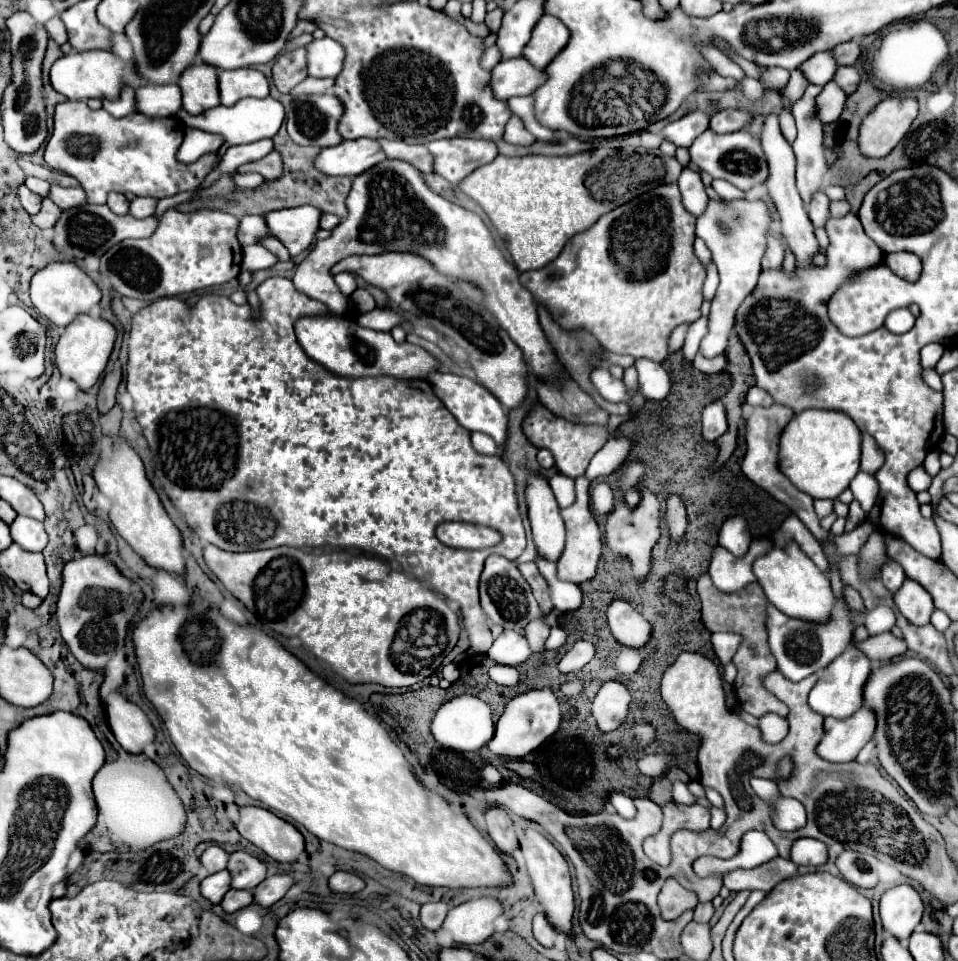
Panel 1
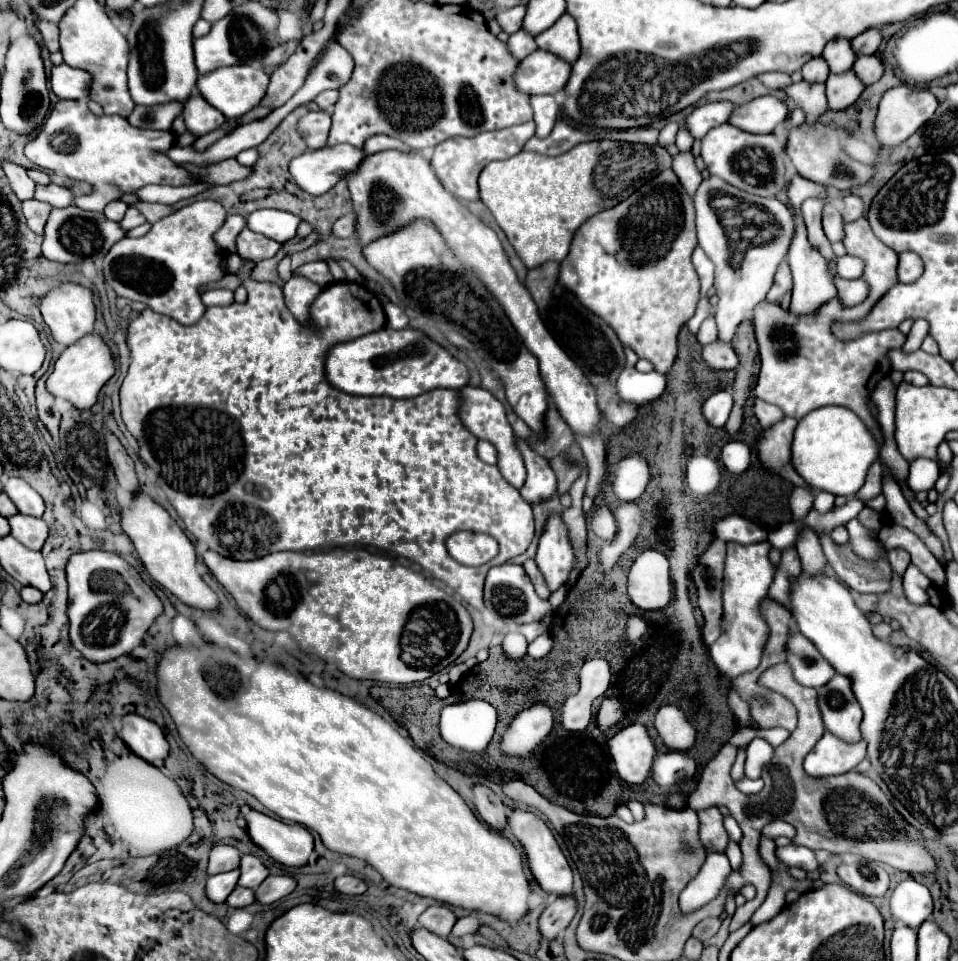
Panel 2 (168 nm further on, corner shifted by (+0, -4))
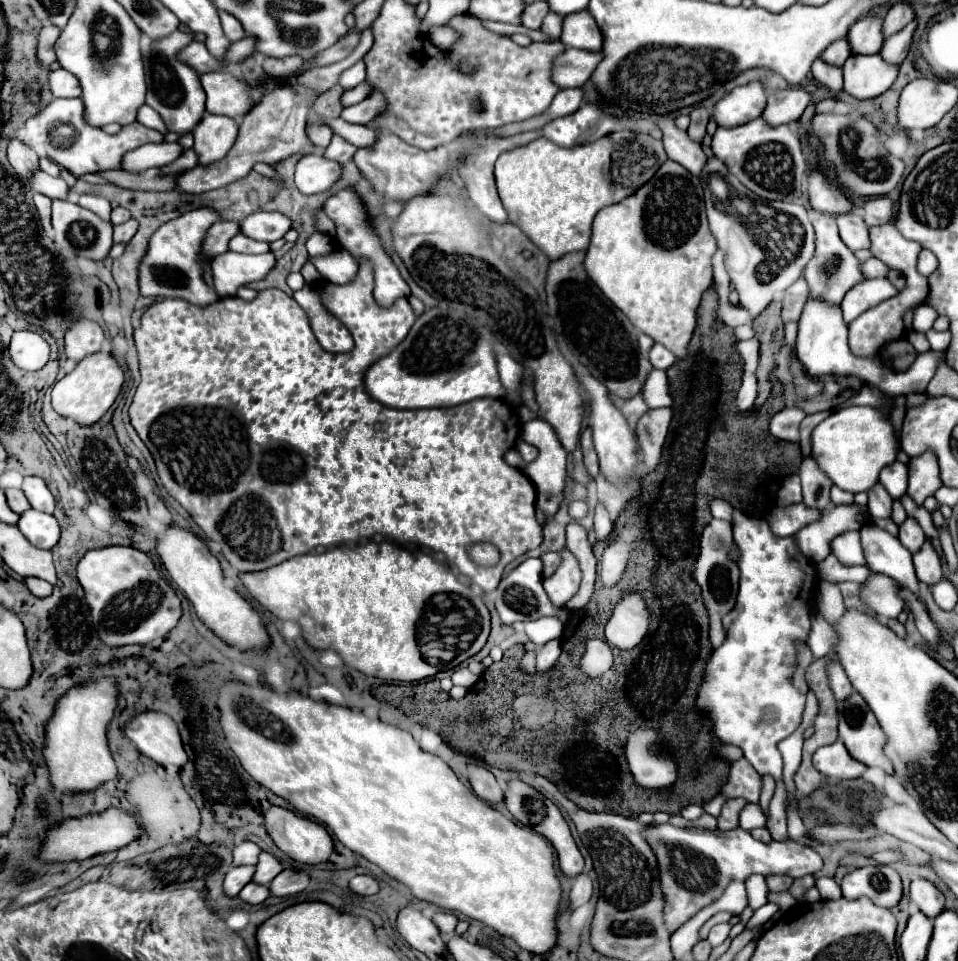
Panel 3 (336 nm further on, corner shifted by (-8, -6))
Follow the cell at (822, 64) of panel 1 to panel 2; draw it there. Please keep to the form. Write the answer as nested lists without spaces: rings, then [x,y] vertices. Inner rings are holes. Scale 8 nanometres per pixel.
[[[834,37],[832,41],[828,41],[822,57],[826,59],[832,73],[844,73],[844,71],[852,69],[854,61],[856,61],[856,51],[852,49],[850,39]]]

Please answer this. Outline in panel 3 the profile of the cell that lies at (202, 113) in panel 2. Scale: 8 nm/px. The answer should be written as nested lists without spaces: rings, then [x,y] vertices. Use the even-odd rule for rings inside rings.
[[[204,115],[204,119],[198,123],[194,135],[194,149],[200,157],[200,163],[212,163],[222,159],[228,149],[232,147],[236,135],[238,135],[238,123],[228,117],[218,115]]]

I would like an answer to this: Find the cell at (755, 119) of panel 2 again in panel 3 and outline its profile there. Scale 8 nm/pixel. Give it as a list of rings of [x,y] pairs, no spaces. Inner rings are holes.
[[[804,89],[772,91],[768,95],[768,103],[762,119],[774,127],[794,123],[802,117],[808,103],[810,103],[810,93],[806,93]]]

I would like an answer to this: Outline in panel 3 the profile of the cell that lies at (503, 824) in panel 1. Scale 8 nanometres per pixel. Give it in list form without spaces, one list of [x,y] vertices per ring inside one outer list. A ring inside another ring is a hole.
[[[470,765],[468,767],[468,775],[470,775],[470,785],[472,785],[472,791],[484,799],[486,803],[492,803],[492,805],[498,805],[504,801],[504,793],[496,781],[496,777],[486,769],[486,767],[480,767],[480,765]]]

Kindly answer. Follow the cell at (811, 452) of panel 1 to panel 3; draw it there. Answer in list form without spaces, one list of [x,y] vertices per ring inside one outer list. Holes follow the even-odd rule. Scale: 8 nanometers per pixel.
[[[842,407],[812,431],[812,459],[836,487],[850,493],[862,493],[876,485],[882,467],[896,461],[896,451],[898,439],[892,423],[876,407]]]

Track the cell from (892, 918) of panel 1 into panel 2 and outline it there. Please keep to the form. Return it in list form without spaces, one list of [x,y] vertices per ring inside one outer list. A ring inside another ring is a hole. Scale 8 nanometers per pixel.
[[[906,879],[906,881],[898,883],[898,887],[892,891],[890,909],[892,909],[892,917],[898,923],[904,923],[904,925],[916,929],[932,913],[930,891],[922,883],[914,881],[914,879]]]

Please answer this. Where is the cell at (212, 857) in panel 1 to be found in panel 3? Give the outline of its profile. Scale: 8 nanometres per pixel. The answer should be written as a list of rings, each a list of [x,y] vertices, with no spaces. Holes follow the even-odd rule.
[[[242,841],[240,845],[234,847],[234,861],[232,865],[238,867],[238,865],[256,865],[258,863],[258,853],[260,853],[260,847],[252,841]]]

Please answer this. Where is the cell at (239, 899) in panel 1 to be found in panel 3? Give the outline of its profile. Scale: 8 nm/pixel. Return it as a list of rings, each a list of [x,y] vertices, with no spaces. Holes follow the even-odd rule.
[[[248,883],[248,885],[238,893],[238,897],[240,897],[244,903],[248,903],[248,905],[258,905],[258,903],[262,903],[268,895],[270,895],[268,887],[266,887],[266,885],[256,885],[256,883]]]

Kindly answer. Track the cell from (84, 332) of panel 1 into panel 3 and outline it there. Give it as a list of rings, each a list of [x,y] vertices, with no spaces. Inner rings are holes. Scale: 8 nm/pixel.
[[[100,351],[100,353],[88,355],[76,365],[76,369],[72,373],[64,375],[60,381],[54,383],[54,387],[52,387],[52,407],[54,407],[56,413],[60,413],[64,417],[72,417],[76,423],[92,425],[116,401],[116,397],[122,389],[122,383],[124,383],[124,371],[110,353]]]

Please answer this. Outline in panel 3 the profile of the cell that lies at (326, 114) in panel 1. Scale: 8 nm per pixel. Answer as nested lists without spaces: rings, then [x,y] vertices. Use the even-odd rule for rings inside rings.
[[[312,125],[308,127],[308,137],[318,149],[326,149],[332,139],[332,129],[328,125]]]

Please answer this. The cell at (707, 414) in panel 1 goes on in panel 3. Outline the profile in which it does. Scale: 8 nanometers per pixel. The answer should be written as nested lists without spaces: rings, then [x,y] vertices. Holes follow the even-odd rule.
[[[748,375],[748,377],[742,377],[742,387],[738,389],[738,395],[736,395],[736,409],[738,411],[748,411],[752,407],[756,399],[756,377],[754,375]]]

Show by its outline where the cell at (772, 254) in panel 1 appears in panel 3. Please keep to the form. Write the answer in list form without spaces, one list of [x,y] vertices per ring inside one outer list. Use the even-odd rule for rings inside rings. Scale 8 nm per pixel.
[[[800,277],[792,287],[788,287],[788,291],[784,293],[782,299],[782,321],[798,321],[802,307],[806,303],[808,297],[808,285],[804,283],[804,277]]]

